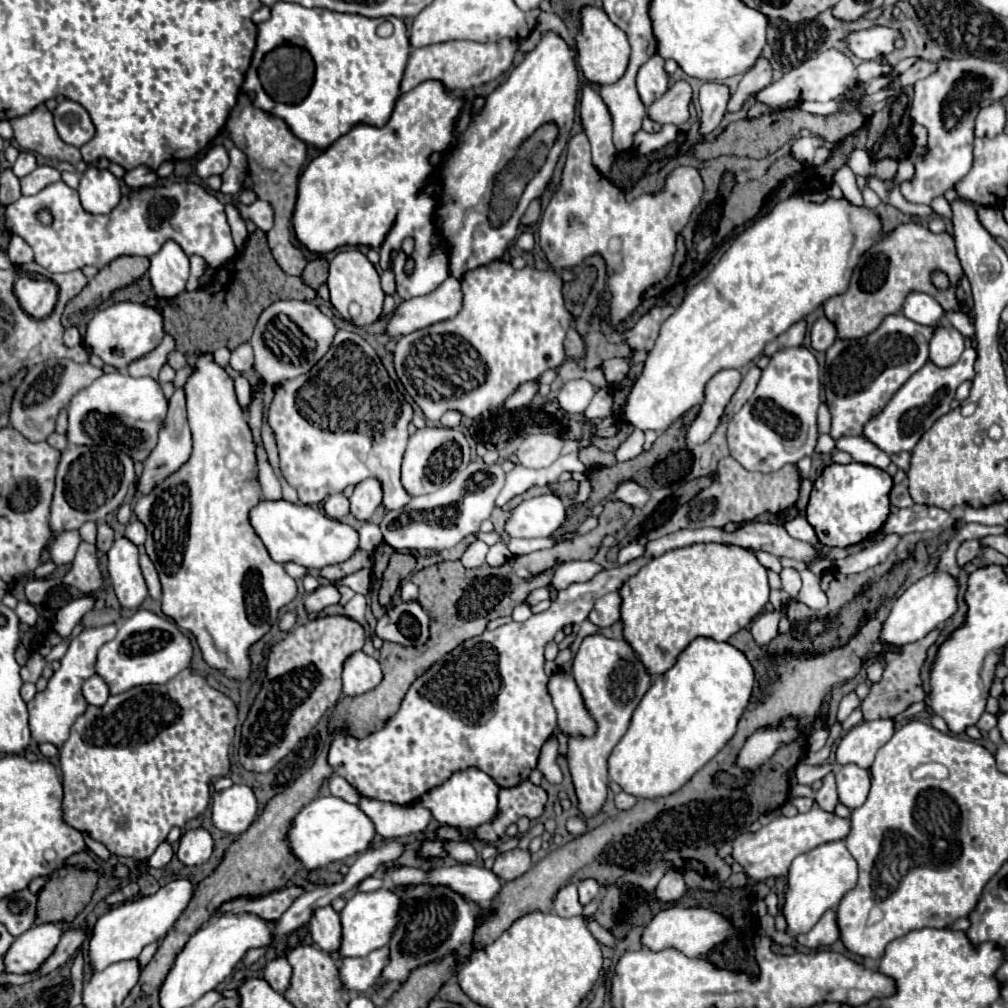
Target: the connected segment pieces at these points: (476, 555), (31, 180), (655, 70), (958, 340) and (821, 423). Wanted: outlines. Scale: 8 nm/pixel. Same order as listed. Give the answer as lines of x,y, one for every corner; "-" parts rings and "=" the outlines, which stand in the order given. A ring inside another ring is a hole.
478,539
478,541
474,541
474,543
466,549
466,553
462,555
462,565
464,565
466,569
482,567
486,553
488,553
488,545
=
40,165
32,173
20,179
20,189
22,189
22,195
36,195
38,191
42,191
46,185
54,181
60,181
60,171
56,167
=
658,53
640,67
638,77
636,77
636,87
644,105
654,103
658,97
666,93
668,73
664,71
664,59
658,57
=
940,325
930,339
930,361
938,367
950,367
964,351
964,337
952,327
=
824,403
818,409
818,431
820,433
830,431
830,411
828,411
828,407

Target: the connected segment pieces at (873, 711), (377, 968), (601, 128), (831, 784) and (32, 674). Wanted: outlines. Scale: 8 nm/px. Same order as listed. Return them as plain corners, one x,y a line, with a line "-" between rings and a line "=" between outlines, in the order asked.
934,629
924,639
908,643
908,645
902,645
902,647
898,647
894,651
888,651
884,655
884,673
882,673
882,679
878,683
872,683
870,695
862,701
862,711
864,711
864,719
866,721
870,721
870,719
882,719
882,717
892,719
898,713
906,711
912,703
918,703
918,701
926,699
926,693
922,689
920,669
922,669
922,665
926,661
928,647
934,645
938,637
940,637
940,629
=
382,947
368,953
366,957
342,959
338,969
344,989
358,993
368,991
378,981
378,977
382,977
382,969
386,967
386,953
390,953
390,949
=
582,85
580,117
584,121
584,133
592,145
592,163
602,175
608,175
616,155
612,143
612,117
602,97
590,85
=
828,773
826,777
822,777
822,787
816,793
816,801
824,811
834,811
836,803
838,803
838,793
836,793
836,781
834,781
834,773
=
32,653
26,665
20,669
20,675
24,681
38,681
38,677
42,675
42,669
44,669
44,659
38,653

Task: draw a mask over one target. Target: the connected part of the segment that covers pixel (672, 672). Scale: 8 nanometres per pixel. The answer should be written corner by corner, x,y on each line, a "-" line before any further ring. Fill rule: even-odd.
708,637
694,639
678,657
676,665
654,679
642,701
632,713
632,721
624,737
608,759
610,781
618,783
626,793
642,799
666,797
678,791
690,777
702,769
736,733
736,723
750,701
754,687
754,671
746,655
730,643
716,643

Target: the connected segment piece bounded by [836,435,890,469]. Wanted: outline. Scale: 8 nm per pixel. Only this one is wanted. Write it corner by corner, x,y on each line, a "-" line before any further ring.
860,435
858,437
840,437
836,441
836,449
850,453
852,459
858,463
874,465
878,469
886,469
890,465
890,457
884,451
880,451
874,443
866,441

